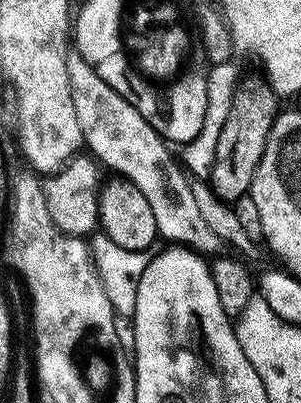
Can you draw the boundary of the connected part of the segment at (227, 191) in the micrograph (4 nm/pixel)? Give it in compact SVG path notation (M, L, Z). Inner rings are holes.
M242 79L238 83L209 175L209 184L220 201L234 204L252 191L257 170L271 144L271 130L279 115L279 105L278 95L264 79Z

